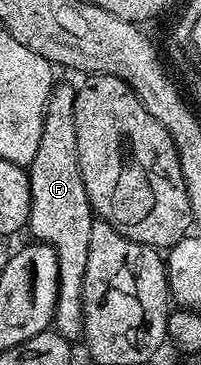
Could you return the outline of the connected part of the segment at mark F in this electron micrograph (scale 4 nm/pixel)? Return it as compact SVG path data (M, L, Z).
M58 80L47 99L47 111L43 115L43 135L39 138L39 151L27 167L31 183L31 211L27 233L34 242L51 246L57 253L59 263L59 291L57 309L53 312L53 325L56 332L70 339L83 334L83 275L87 271L87 251L91 243L91 227L95 220L93 209L87 199L83 175L79 171L79 139L75 139L75 99L78 86L69 81Z

